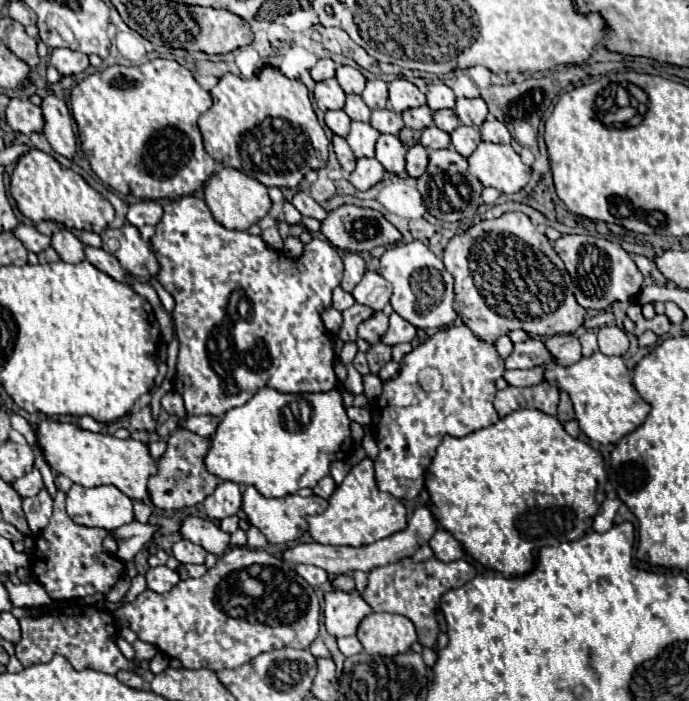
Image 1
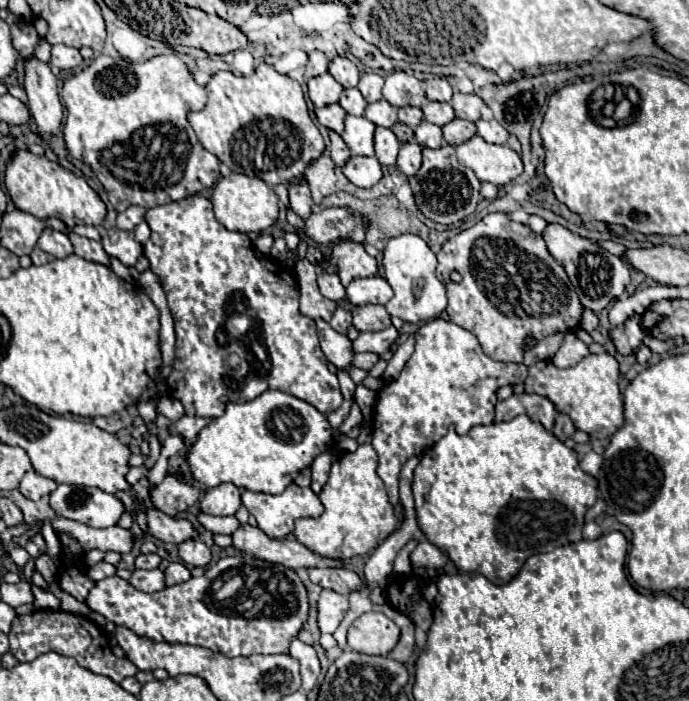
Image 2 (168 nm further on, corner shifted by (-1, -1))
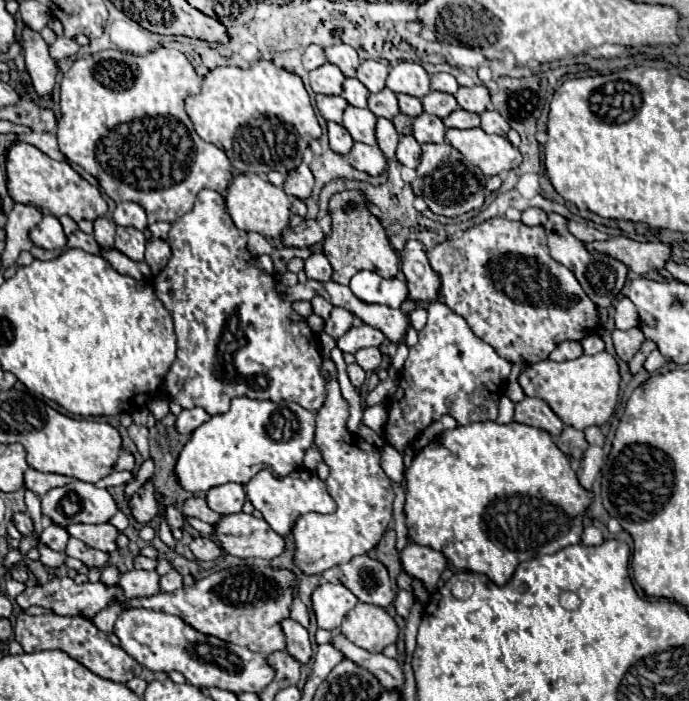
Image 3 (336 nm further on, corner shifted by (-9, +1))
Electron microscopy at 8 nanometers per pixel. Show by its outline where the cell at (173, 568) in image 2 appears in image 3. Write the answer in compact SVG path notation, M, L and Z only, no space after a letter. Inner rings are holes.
M170 569L170 573L166 573L160 579L160 591L176 591L182 585L184 585L184 579L182 579L182 575L176 569Z

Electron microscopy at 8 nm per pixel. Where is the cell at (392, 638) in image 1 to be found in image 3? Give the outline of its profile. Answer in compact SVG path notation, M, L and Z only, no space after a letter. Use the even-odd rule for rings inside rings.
M358 603L342 621L340 631L348 641L370 653L382 653L398 641L396 621L386 609L368 603Z

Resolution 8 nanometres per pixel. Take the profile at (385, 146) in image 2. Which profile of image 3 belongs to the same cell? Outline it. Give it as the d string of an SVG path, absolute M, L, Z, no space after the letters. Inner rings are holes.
M382 117L378 119L378 123L376 123L376 139L378 139L378 147L382 149L382 153L388 159L394 159L396 145L398 145L398 133L396 133L392 121L382 119Z

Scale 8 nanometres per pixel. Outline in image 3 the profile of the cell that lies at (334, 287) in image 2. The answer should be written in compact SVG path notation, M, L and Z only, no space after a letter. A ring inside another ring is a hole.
M314 253L306 259L304 271L308 275L308 279L316 279L316 281L332 281L332 265L328 263L324 253Z

